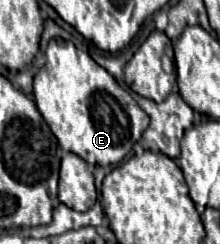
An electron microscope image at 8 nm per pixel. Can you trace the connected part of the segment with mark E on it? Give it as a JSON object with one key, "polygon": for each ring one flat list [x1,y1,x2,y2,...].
{"polygon":[[64,39,48,43,46,63,34,77,34,101,60,147,76,153,88,165,108,167,120,163,150,125,150,117,110,73]]}

